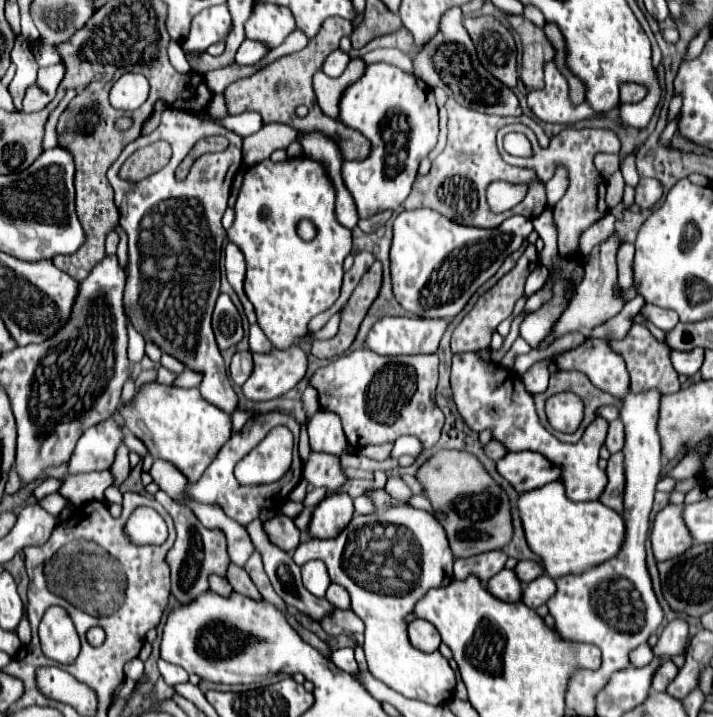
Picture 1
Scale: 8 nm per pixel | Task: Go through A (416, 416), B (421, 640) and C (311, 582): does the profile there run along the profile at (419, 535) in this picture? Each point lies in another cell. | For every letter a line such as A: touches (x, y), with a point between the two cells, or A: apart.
A: apart
B: touches (415, 646)
C: touches (325, 566)

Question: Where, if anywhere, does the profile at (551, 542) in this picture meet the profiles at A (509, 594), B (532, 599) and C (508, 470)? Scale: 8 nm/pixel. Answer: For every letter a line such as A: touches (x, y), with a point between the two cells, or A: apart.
A: apart
B: touches (550, 576)
C: touches (541, 487)

